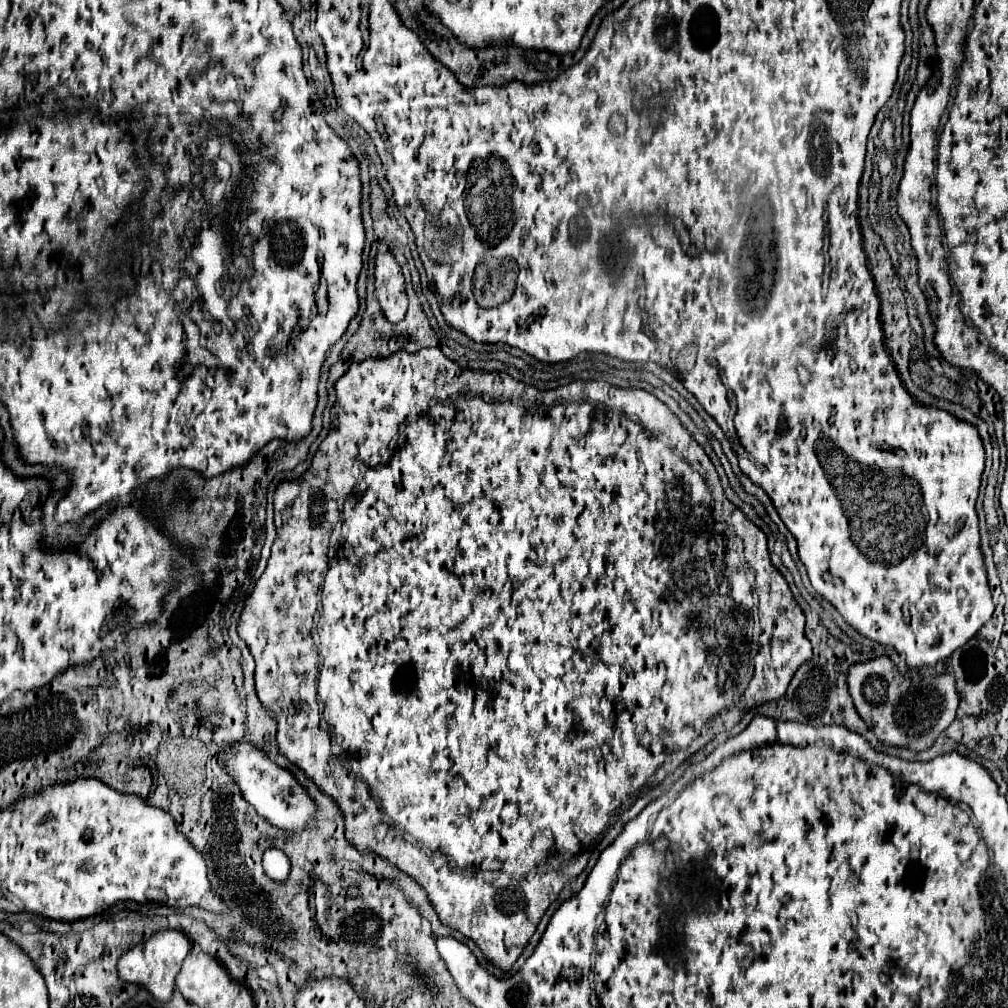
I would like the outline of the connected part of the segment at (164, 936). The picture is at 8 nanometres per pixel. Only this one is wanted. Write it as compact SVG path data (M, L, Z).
M159 930L155 932L147 942L141 942L133 948L129 948L117 964L119 978L125 982L133 982L139 986L145 986L159 1002L167 1002L173 996L175 988L175 976L181 970L181 962L191 950L191 940L181 930Z

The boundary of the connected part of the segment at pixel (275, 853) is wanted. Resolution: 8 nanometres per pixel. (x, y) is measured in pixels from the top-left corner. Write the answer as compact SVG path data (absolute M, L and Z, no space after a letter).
M269 848L263 852L263 870L273 882L283 882L289 876L289 860L281 850Z

